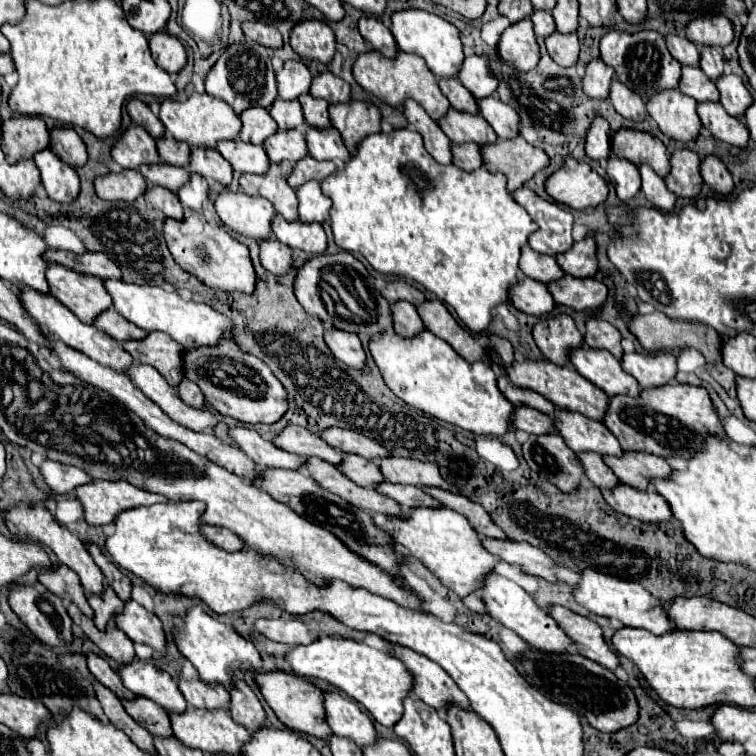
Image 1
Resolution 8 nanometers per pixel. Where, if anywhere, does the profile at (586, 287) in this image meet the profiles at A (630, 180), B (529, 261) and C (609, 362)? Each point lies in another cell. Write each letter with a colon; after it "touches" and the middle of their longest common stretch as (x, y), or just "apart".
A: apart
B: touches (556, 280)
C: apart

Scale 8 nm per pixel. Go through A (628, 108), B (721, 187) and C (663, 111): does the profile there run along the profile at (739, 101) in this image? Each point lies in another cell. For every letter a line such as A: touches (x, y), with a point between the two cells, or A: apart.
A: apart
B: apart
C: apart

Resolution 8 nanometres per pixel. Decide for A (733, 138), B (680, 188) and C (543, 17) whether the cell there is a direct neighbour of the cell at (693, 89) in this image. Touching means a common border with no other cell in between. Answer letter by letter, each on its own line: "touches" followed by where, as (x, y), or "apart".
A: touches (709, 101)
B: apart
C: apart

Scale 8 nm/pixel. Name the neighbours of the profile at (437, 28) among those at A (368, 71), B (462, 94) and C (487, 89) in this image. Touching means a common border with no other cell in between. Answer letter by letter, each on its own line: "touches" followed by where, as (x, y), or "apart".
A: touches (423, 61)
B: touches (447, 78)
C: touches (461, 66)

